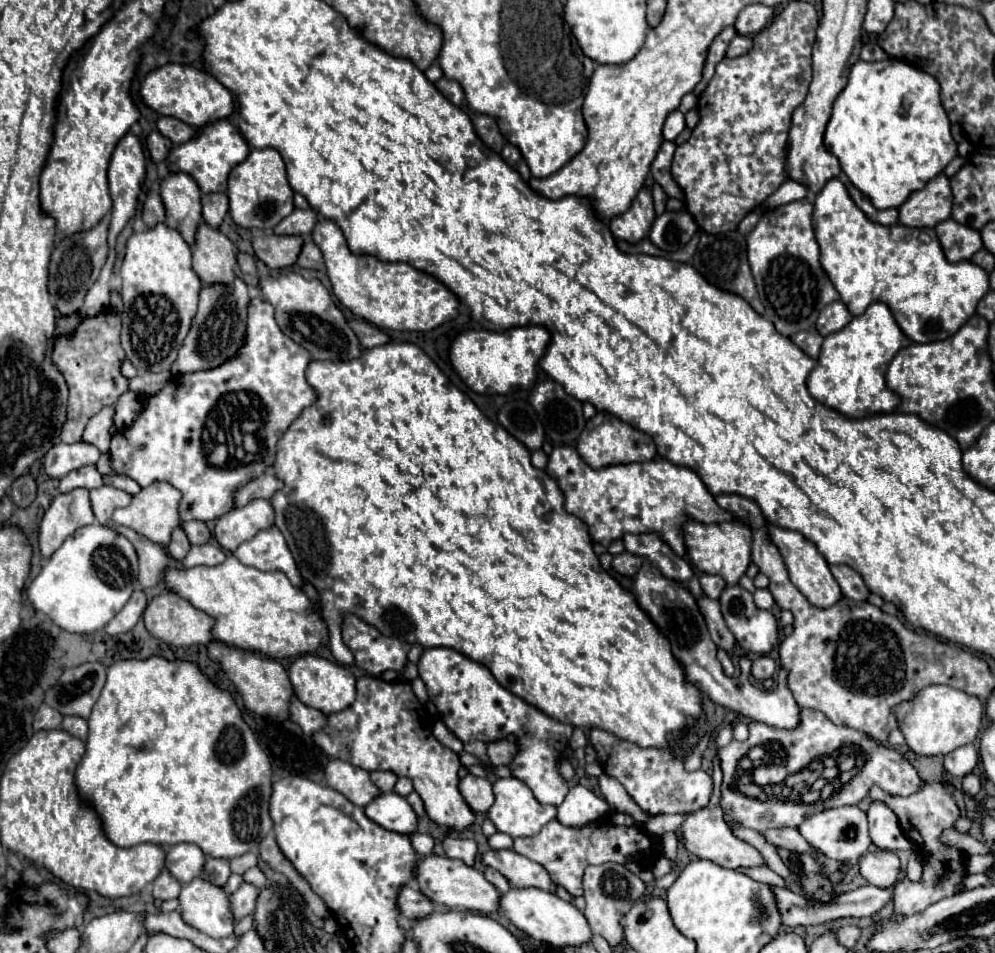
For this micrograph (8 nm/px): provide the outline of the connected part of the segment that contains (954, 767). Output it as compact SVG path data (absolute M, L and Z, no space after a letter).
M973 744L961 746L961 748L957 748L945 756L945 770L951 776L963 778L963 776L973 772L973 768L977 766L977 760L979 760L979 756L977 756L977 750Z

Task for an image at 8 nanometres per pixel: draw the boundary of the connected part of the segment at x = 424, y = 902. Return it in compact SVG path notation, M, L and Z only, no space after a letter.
M405 884L397 892L397 908L403 916L417 920L417 918L425 918L427 914L433 912L433 902L429 898L425 898L419 890Z

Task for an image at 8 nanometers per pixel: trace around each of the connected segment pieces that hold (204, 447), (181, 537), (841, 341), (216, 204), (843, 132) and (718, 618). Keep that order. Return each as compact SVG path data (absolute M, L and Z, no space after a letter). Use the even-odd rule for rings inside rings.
M259 296L253 298L249 304L247 340L235 358L207 372L193 372L171 378L157 394L149 394L143 398L143 412L137 416L137 422L113 434L109 448L113 474L129 476L139 486L149 486L155 480L171 482L183 494L179 502L179 516L183 522L187 520L209 522L221 518L221 514L227 514L233 508L233 492L247 484L249 480L253 480L255 476L261 476L275 462L277 440L283 436L289 424L301 414L301 410L317 400L315 390L305 380L305 368L309 360L311 360L309 352L303 346L297 346L279 330L273 318L273 306ZM241 416L259 422L257 428L259 450L255 456L243 450ZM217 446L229 448L231 462L217 462Z
M177 528L177 530L173 530L173 534L171 534L171 542L169 542L169 546L167 546L167 552L169 552L169 556L175 558L175 560L183 560L183 558L187 556L187 552L189 552L189 546L191 546L191 544L189 544L185 532L183 532L181 528Z
M873 302L865 314L853 318L843 330L833 332L823 340L821 354L817 358L821 368L813 368L807 378L809 394L847 418L891 414L899 404L899 396L887 388L885 372L893 356L909 344L911 340L897 326L889 306Z
M217 192L217 194L203 194L201 196L201 202L203 202L203 218L209 226L213 228L219 228L219 224L223 222L227 210L229 210L229 200L223 192Z
M895 58L881 62L859 60L851 68L847 86L833 104L825 130L825 148L837 156L841 170L847 174L851 184L857 186L877 210L899 208L911 192L921 190L957 156L957 144L951 136L951 122L939 96L939 82L931 74L925 74L923 70Z
M703 596L699 600L699 608L701 608L703 616L705 616L709 634L713 638L713 642L717 644L717 648L721 648L725 652L731 652L735 648L735 638L733 638L731 630L725 626L725 620L723 620L723 614L721 614L721 608L719 608L719 602Z

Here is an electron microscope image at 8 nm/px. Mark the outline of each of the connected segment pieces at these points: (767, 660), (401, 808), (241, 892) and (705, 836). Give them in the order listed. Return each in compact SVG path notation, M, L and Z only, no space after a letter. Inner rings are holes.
M759 656L759 658L753 662L751 674L753 674L757 680L765 680L765 678L771 678L775 670L777 670L777 664L773 662L771 656Z
M387 792L373 798L373 802L365 806L365 814L385 830L399 834L411 834L417 828L417 814L397 792Z
M243 882L241 888L229 896L229 908L233 914L233 922L239 922L241 918L253 914L255 900L257 900L257 888L253 884Z
M715 804L713 808L701 808L699 812L693 812L693 814L685 814L683 824L679 826L679 838L689 854L693 854L695 858L701 858L701 860L715 862L723 868L735 870L737 866L761 866L761 864L765 864L763 856L751 844L747 844L731 834L731 828L727 826L727 822L723 818L723 810L719 804Z

